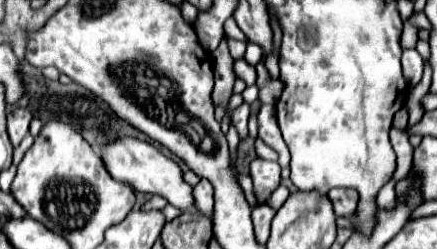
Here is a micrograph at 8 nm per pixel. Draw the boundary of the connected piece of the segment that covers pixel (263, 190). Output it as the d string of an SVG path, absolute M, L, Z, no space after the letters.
M258 157L250 163L250 177L254 181L256 197L260 199L260 203L264 203L266 197L280 185L280 165L276 161Z

